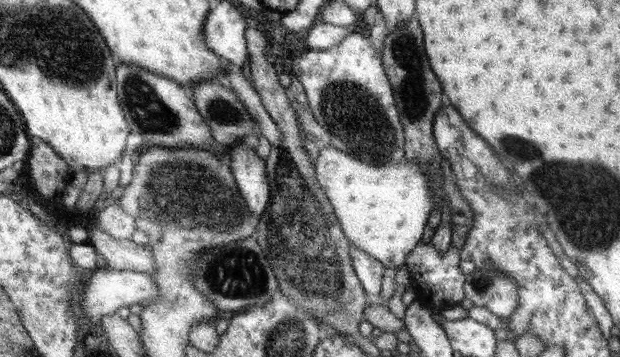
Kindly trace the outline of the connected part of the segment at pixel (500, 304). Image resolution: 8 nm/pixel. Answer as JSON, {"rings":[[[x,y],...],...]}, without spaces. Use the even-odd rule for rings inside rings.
{"rings":[[[499,266],[476,267],[466,275],[465,292],[474,305],[486,307],[502,320],[519,307],[517,282]]]}

